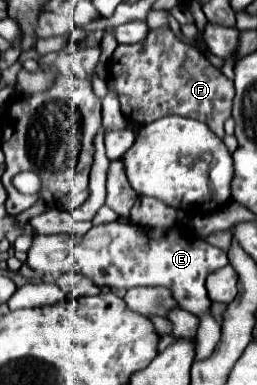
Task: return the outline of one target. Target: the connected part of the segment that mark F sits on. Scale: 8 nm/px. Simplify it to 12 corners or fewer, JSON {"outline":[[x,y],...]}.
{"outline":[[169,27],[117,45],[109,87],[137,125],[223,139],[233,81]]}

